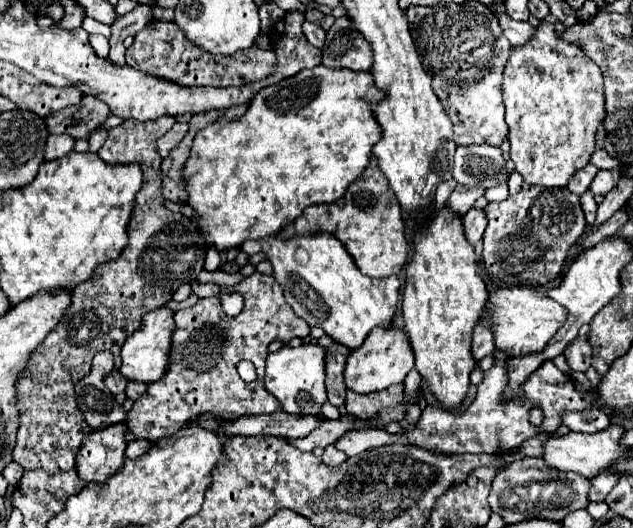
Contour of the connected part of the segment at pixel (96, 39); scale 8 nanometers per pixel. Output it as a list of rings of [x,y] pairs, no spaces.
[[[91,34],[91,36],[89,36],[89,42],[91,42],[91,48],[97,52],[97,56],[107,58],[107,54],[109,54],[109,42],[107,42],[105,36],[101,36],[101,34]]]

